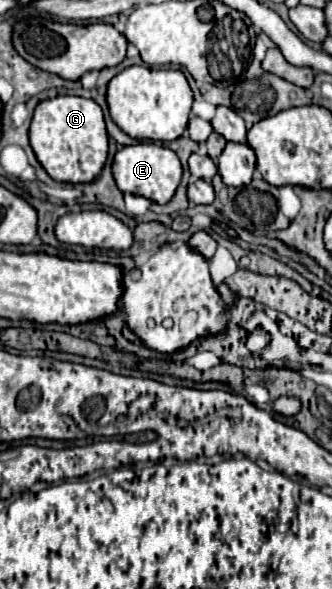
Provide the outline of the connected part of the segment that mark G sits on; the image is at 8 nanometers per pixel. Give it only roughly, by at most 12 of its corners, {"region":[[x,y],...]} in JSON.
{"region":[[43,100],[29,140],[47,174],[97,180],[109,154],[101,106]]}

